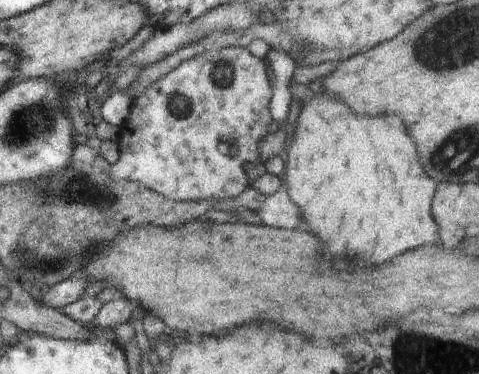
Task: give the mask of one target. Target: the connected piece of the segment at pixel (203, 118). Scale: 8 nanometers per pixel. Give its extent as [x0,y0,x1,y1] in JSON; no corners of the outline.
[108,47,273,200]

